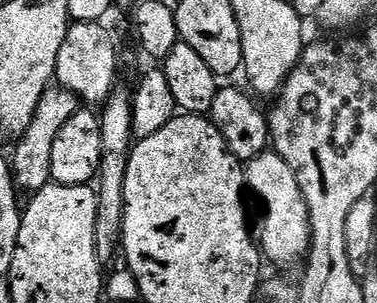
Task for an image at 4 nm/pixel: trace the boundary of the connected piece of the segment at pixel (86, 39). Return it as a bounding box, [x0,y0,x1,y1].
[56,22,118,105]

